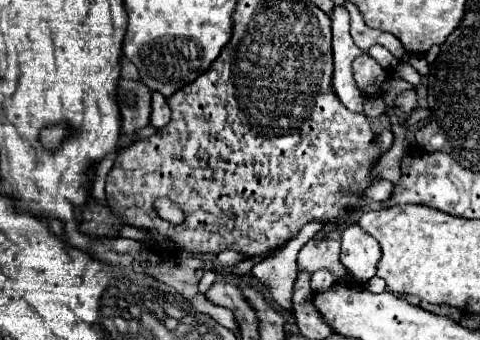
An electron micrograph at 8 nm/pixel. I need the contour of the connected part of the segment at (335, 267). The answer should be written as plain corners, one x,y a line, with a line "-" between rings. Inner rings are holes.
311,239
303,245
303,249
297,255
297,269
307,271
309,275
319,269
327,269
333,273
337,285
355,285
357,281
349,277
347,269
339,261
339,251
341,247
339,241
335,239
323,239
323,241

